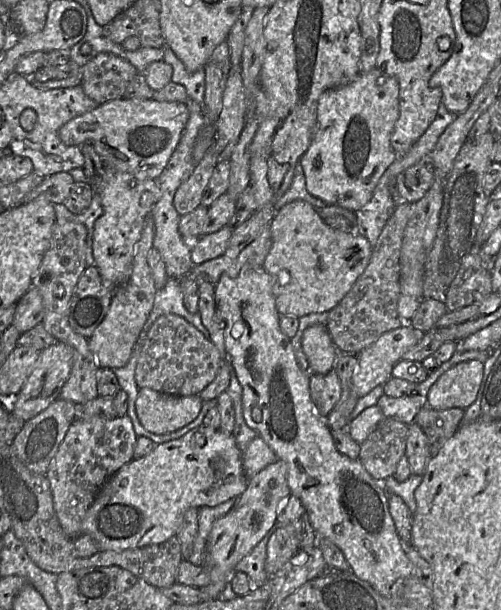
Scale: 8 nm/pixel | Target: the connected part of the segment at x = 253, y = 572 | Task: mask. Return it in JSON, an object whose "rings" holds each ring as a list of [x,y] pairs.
{"rings":[[[276,522],[251,552],[243,557],[235,566],[235,571],[242,571],[250,577],[253,587],[263,585],[270,578],[264,567],[267,557],[267,544],[279,526]]]}

